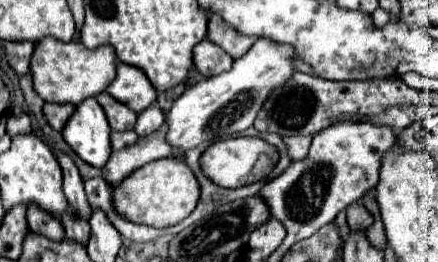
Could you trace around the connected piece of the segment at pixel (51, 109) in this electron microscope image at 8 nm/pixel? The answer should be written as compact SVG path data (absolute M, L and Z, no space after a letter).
M46 103L44 105L44 115L48 119L48 123L56 129L62 131L64 125L68 123L68 119L72 117L76 105L56 105L56 103Z

